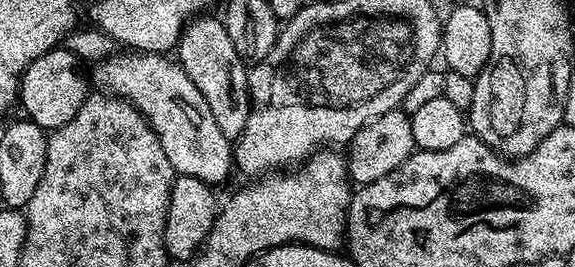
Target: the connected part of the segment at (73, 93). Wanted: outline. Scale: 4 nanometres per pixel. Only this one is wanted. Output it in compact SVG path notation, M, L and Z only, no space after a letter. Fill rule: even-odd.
M65 46L53 47L48 53L36 57L22 74L20 88L20 107L23 107L25 118L31 123L40 125L43 131L49 133L57 127L68 125L76 113L84 105L88 94L88 75L81 71L78 56L66 50Z

